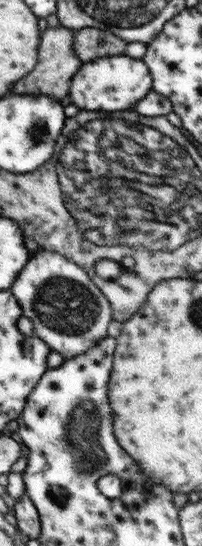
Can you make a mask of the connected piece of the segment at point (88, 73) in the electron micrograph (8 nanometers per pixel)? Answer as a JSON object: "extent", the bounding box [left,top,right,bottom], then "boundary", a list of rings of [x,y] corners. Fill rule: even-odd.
{"extent":[69,55,151,111],"boundary":[[[117,55],[117,57],[101,57],[97,61],[85,63],[85,69],[73,77],[73,93],[69,93],[75,107],[85,111],[123,111],[144,99],[151,92],[151,77],[147,66],[137,58]]]}

